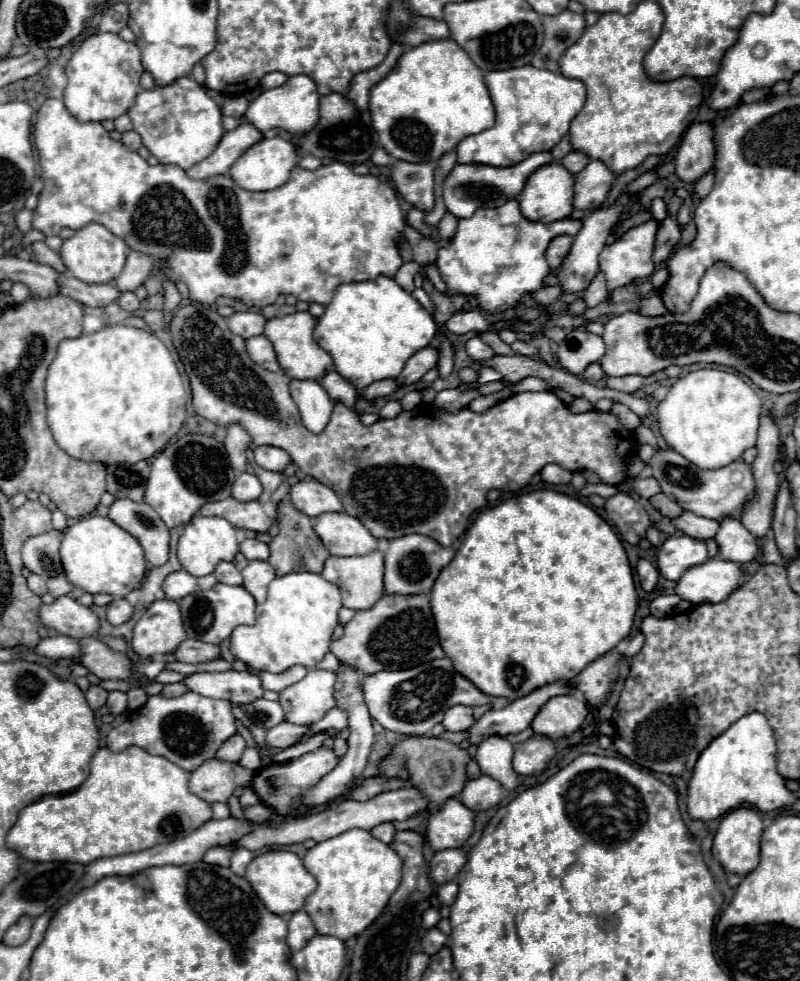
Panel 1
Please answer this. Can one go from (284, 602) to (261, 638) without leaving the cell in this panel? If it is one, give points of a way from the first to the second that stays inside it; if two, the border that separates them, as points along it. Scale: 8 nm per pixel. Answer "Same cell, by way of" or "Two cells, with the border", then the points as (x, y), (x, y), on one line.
Same cell, by way of (282, 622)

